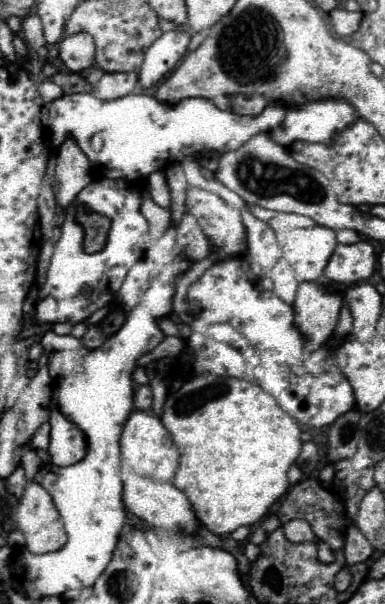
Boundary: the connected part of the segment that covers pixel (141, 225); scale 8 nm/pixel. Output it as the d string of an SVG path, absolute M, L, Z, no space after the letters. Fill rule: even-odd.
M96 180L90 182L66 208L66 220L62 224L60 240L56 242L54 256L50 260L48 276L44 284L38 286L38 300L32 314L34 324L56 324L56 322L70 322L80 324L88 320L98 308L102 308L106 302L112 302L114 292L96 290L102 278L118 280L122 282L128 274L128 270L134 266L146 252L146 240L148 240L148 222L140 214L140 190L130 188L126 180ZM76 204L86 204L90 210L98 210L100 214L108 216L112 220L108 242L104 250L96 254L86 254L82 246L78 246L78 224L74 222Z

